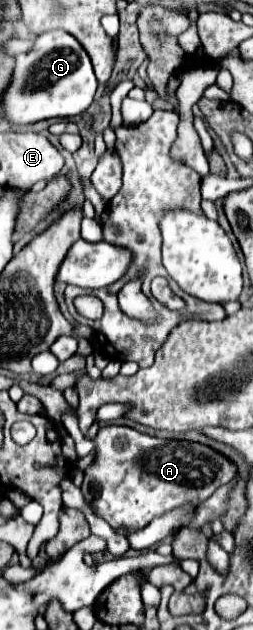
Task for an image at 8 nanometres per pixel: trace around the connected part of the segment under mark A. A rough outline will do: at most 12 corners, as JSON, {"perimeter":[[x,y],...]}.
{"perimeter":[[101,427],[83,497],[129,535],[237,473],[207,445]]}

